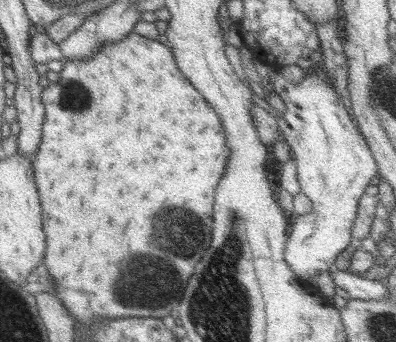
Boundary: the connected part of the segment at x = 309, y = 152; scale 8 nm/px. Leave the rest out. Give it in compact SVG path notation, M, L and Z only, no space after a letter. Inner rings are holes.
M321 66L308 70L297 85L279 73L270 81L285 103L285 112L276 114L278 129L293 152L301 192L312 203L305 215L295 215L285 244L285 263L297 277L312 282L323 271L334 268L339 253L350 245L359 200L367 186L377 180L378 167L366 139L347 115Z

